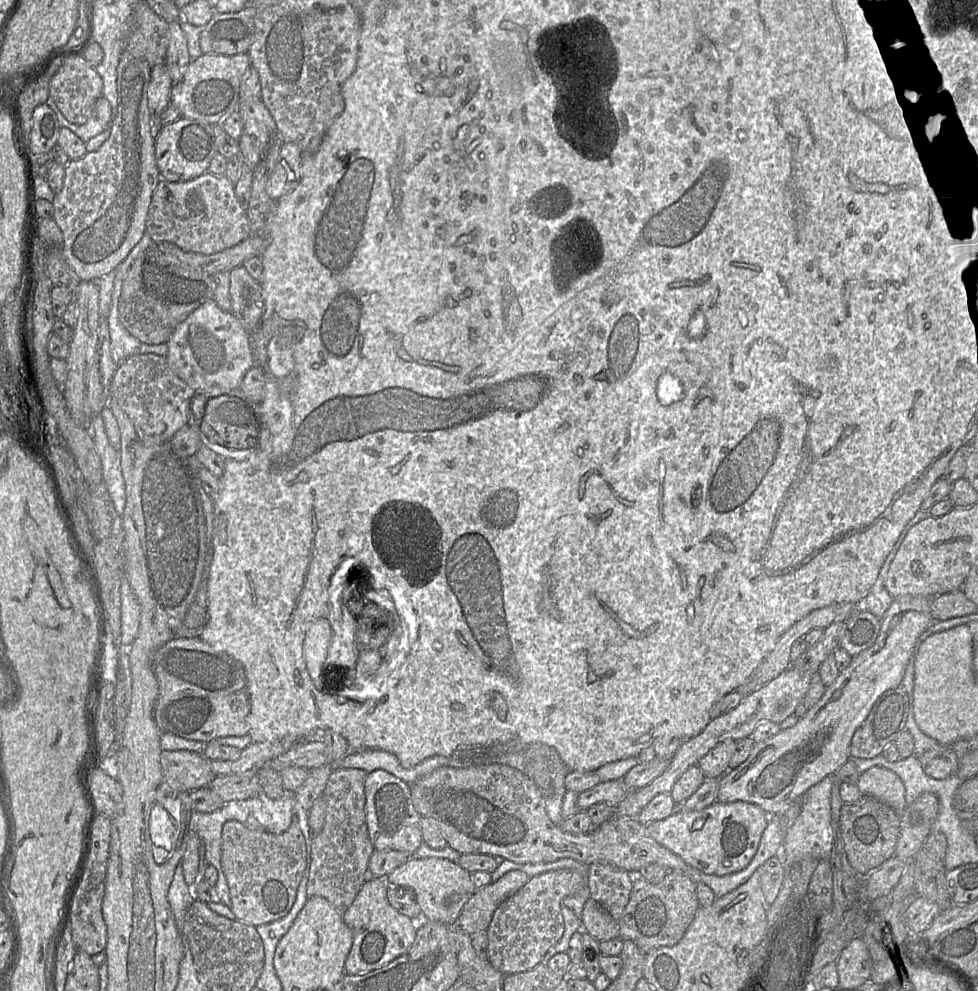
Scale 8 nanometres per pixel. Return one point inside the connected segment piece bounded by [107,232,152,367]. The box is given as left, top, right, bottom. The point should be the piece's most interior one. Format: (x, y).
(123, 345)

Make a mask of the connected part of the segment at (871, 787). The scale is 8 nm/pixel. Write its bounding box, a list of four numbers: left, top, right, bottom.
[856,767,905,815]

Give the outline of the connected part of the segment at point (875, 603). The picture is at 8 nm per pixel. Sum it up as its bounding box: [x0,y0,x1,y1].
[856,511,931,619]

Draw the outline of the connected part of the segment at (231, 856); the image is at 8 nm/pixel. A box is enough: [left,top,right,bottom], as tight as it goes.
[221,820,306,927]

